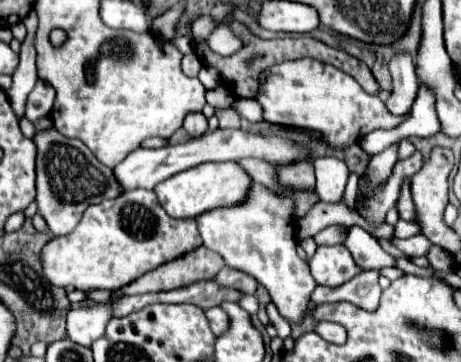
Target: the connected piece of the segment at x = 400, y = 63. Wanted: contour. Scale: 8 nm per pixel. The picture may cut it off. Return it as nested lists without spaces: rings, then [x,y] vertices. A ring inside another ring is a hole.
[[[409,52],[393,54],[393,58],[389,62],[389,72],[391,72],[391,80],[393,80],[393,92],[391,92],[389,100],[385,102],[385,108],[393,116],[405,116],[405,114],[409,114],[409,110],[417,98],[417,90],[419,90],[411,54]]]

